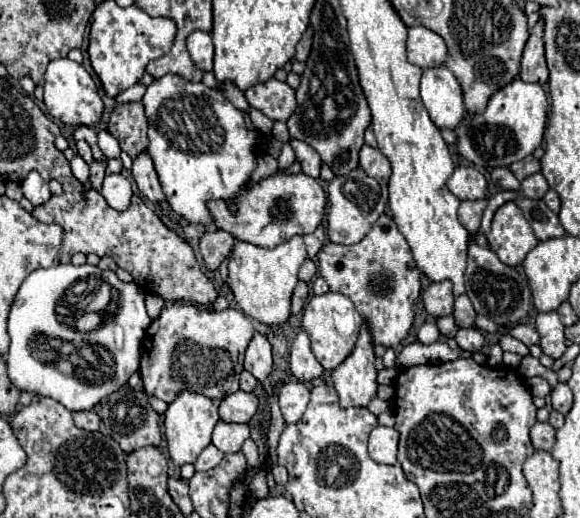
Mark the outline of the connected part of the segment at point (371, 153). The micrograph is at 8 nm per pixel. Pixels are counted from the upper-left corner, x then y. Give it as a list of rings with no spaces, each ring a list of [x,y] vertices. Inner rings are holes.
[[[363,145],[363,149],[359,151],[359,165],[369,177],[377,179],[381,185],[387,185],[391,177],[391,163],[379,149]]]

